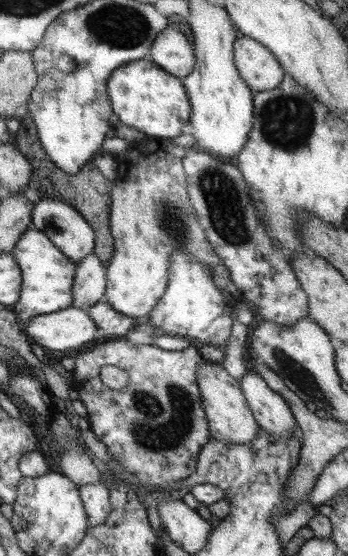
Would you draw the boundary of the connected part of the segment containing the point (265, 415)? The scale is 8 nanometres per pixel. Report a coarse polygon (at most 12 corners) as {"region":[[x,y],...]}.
{"region":[[259,373],[239,386],[261,429],[287,439],[298,426],[289,404]]}

